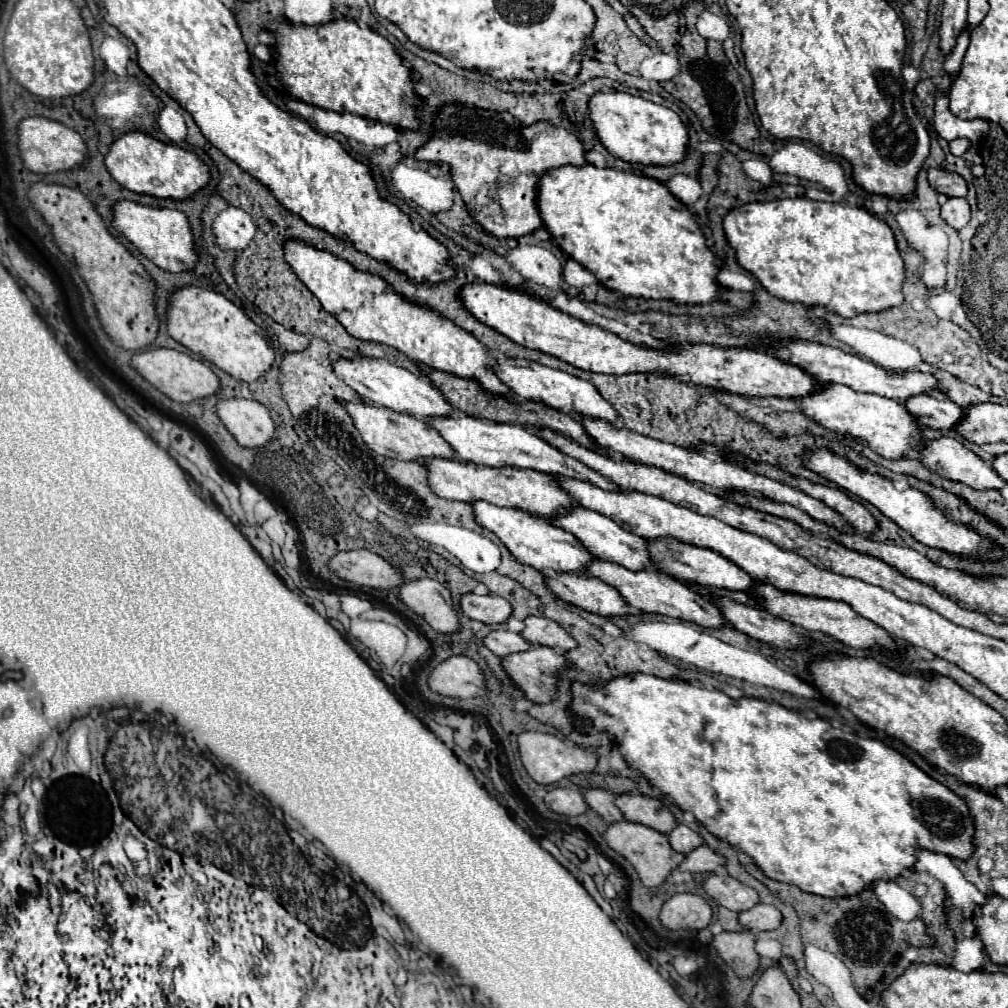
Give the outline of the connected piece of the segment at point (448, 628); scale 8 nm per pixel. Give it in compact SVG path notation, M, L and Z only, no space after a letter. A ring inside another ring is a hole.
M409 580L399 588L399 598L441 634L461 630L449 590L437 580Z

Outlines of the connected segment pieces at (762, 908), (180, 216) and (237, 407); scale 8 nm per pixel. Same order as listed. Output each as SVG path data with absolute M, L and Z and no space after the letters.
M757 904L747 912L739 914L739 924L747 930L761 932L761 930L775 930L783 922L783 914L769 904Z
M123 200L115 206L113 224L119 228L121 234L125 234L141 250L143 256L147 256L153 264L157 264L163 270L189 272L199 262L199 252L195 246L195 236L193 236L191 224L189 224L187 216L179 210L147 208L147 206Z
M221 400L217 414L243 448L255 450L275 440L275 422L269 410L255 400Z

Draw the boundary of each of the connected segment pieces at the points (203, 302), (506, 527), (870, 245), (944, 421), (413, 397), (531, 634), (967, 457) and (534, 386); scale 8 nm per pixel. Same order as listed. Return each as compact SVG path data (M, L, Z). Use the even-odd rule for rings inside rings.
M197 286L177 290L169 302L167 330L179 344L195 354L201 354L205 360L243 382L255 382L267 374L275 362L273 344L265 338L263 330L251 318L247 318L241 308L213 290Z
M481 500L473 502L473 510L475 510L475 520L483 528L497 534L499 540L509 548L509 552L521 564L533 566L539 572L551 570L551 572L567 572L567 574L585 574L587 564L597 560L597 556L591 556L591 552L587 552L587 548L583 548L583 544L579 544L579 540L575 536L571 536L563 528L559 528L539 516L533 516L533 514L517 510L517 508L501 508L501 506L495 506L489 502L481 502Z
M809 198L751 202L725 214L723 228L729 244L737 252L737 262L751 272L769 294L781 300L823 306L845 318L861 312L883 312L903 304L903 280L907 278L907 270L897 250L895 234L885 220L863 208Z
M919 394L919 396L913 396L911 400L907 400L905 406L913 416L919 416L919 422L923 426L947 432L947 430L953 430L955 424L959 424L959 420L963 420L965 410L949 398L945 398L945 400L939 400L939 398L943 398L943 396L935 398L935 396Z
M363 358L363 360L339 360L335 366L335 374L349 384L355 392L359 392L363 398L385 406L385 408L395 408L395 412L407 412L411 416L427 420L427 416L451 416L455 408L431 388L431 382L425 376L415 376L405 368L397 368L389 364L387 360L379 358Z
M529 616L525 620L525 628L521 632L521 636L533 644L533 646L549 646L561 652L569 652L573 648L577 648L577 640L555 620L547 620L543 616Z
M955 438L931 440L921 450L923 462L941 478L963 482L975 490L999 490L1007 482L975 452Z
M507 358L505 362L499 362L497 376L521 400L539 400L541 404L547 404L549 408L555 408L555 410L565 412L565 414L571 414L575 418L587 416L587 418L595 418L595 420L603 420L603 422L619 426L619 414L615 412L615 408L611 408L611 404L607 404L607 400L601 398L601 394L593 388L593 384L585 382L581 378L575 378L575 376L571 376L567 372L553 370L553 368L547 368L547 366L541 366L537 362L529 362L529 360Z

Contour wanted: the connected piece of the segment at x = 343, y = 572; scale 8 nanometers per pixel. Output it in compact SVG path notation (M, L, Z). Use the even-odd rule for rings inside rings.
M369 550L339 552L329 568L343 580L375 590L395 590L405 582L399 570Z

